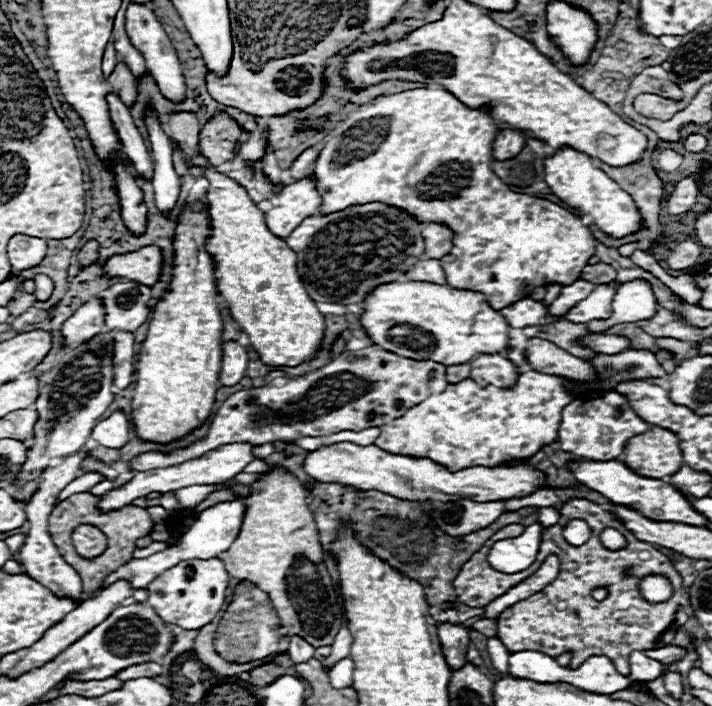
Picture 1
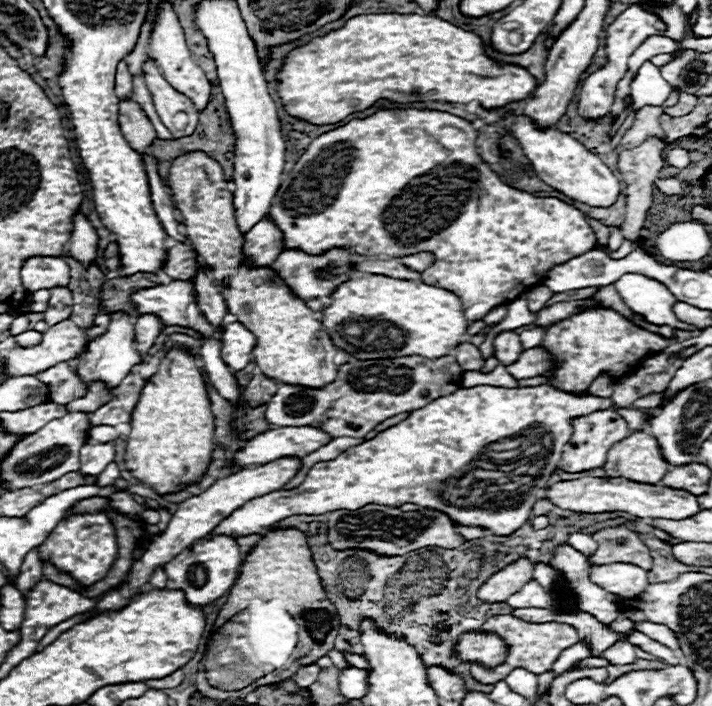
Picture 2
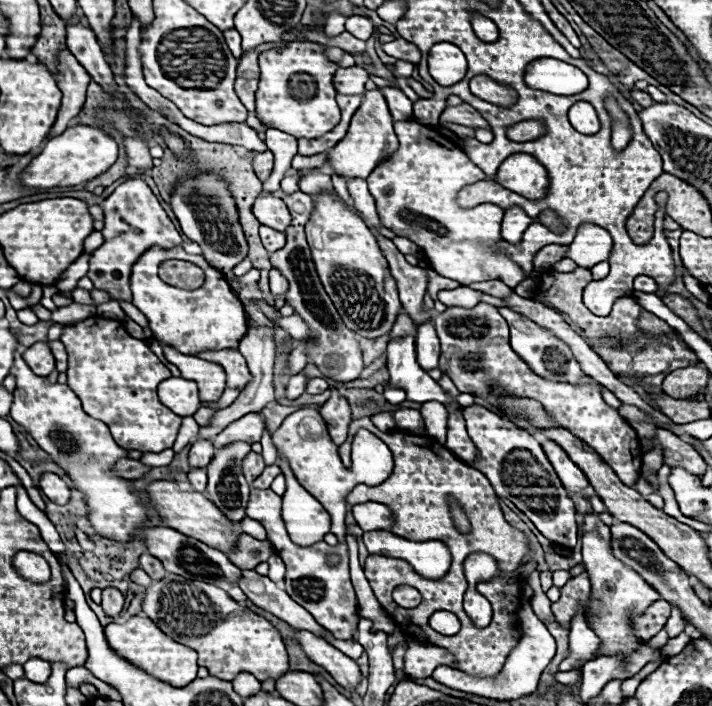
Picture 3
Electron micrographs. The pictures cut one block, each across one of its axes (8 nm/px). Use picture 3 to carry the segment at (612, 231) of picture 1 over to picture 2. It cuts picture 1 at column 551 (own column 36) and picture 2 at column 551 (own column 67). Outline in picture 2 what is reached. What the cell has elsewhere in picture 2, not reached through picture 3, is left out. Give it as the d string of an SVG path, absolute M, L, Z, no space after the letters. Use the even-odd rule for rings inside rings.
M508 114L506 122L508 122L506 130L520 140L524 154L530 158L530 164L534 166L534 172L548 186L552 186L554 190L562 192L572 200L584 202L594 208L610 208L618 200L622 188L614 172L602 160L598 160L598 156L582 148L582 144L578 144L570 134L560 130L542 132L534 128L532 120L526 120L526 116L516 116L516 114Z

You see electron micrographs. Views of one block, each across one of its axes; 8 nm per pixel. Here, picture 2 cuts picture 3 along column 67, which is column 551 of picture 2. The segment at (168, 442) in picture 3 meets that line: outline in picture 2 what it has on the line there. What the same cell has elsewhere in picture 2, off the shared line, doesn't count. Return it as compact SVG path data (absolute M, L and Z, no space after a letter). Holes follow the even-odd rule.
M590 308L586 312L580 312L578 316L572 316L570 320L562 320L562 324L550 326L542 340L542 346L562 360L560 368L552 372L556 376L556 382L552 386L562 388L564 392L588 390L590 382L600 372L608 372L610 376L620 378L634 370L642 358L662 352L662 348L666 348L668 344L670 340L666 340L664 336L638 328L610 308Z

